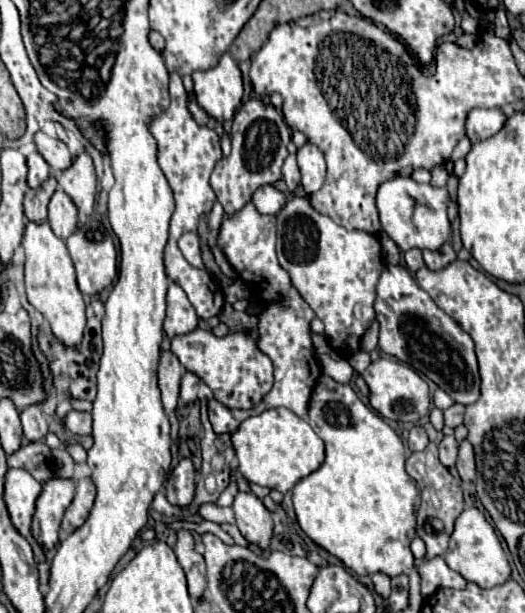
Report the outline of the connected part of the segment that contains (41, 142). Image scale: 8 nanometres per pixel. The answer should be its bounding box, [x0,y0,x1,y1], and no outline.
[35,131,73,180]

